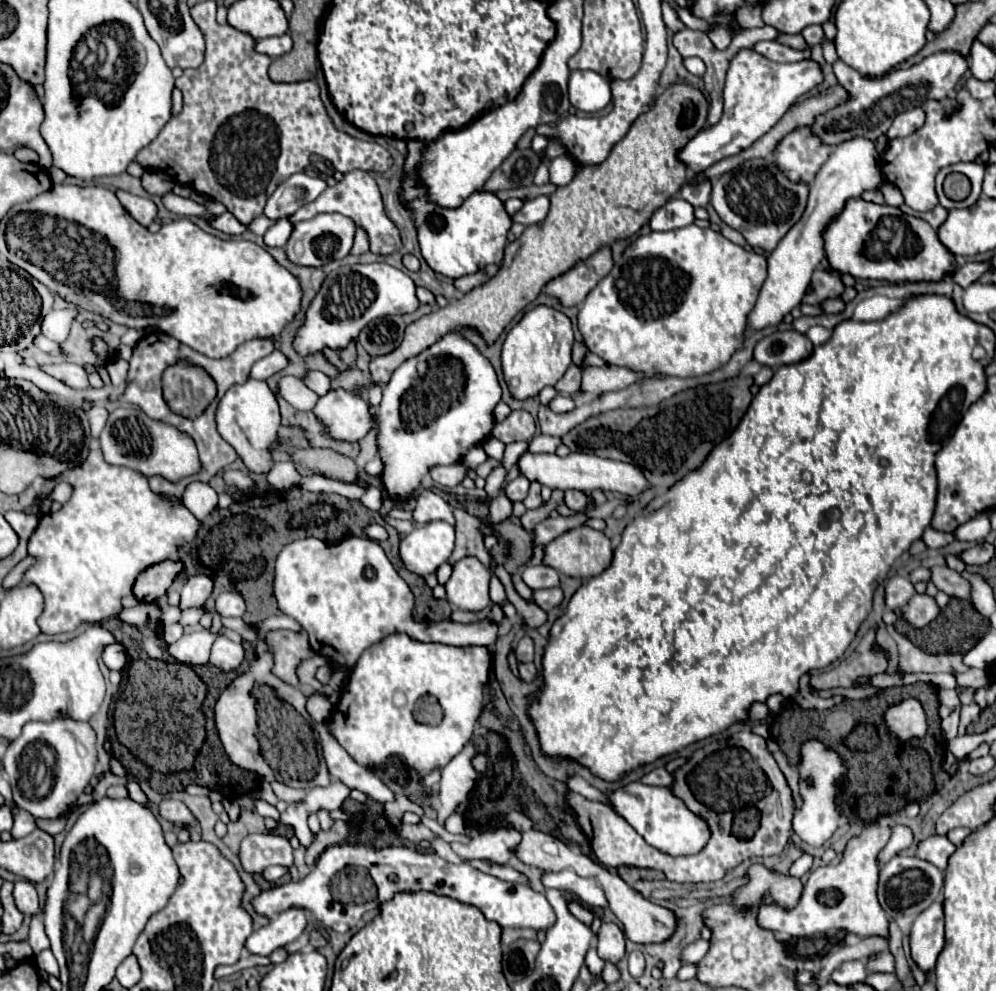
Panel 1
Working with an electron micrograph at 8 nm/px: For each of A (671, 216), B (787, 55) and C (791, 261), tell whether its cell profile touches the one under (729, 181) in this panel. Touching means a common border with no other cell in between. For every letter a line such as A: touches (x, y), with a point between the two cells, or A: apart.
A: apart
B: apart
C: touches (798, 219)

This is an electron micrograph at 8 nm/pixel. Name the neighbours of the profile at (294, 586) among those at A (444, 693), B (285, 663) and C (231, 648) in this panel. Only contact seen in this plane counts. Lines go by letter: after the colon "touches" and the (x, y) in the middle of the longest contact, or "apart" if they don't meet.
A: touches (420, 642)
B: touches (308, 641)
C: apart

